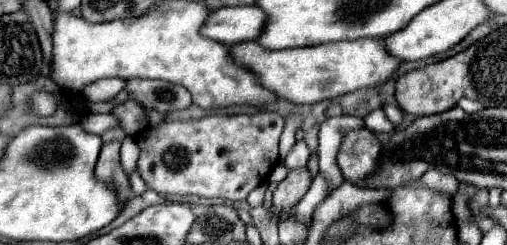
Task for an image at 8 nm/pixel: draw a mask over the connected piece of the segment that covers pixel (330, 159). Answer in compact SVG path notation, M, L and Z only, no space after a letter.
M344 115L344 117L330 117L326 123L320 125L320 147L318 147L318 161L320 161L320 173L330 181L330 187L336 189L340 185L340 167L336 165L336 155L340 149L340 143L348 131L364 127L364 121L356 115Z

